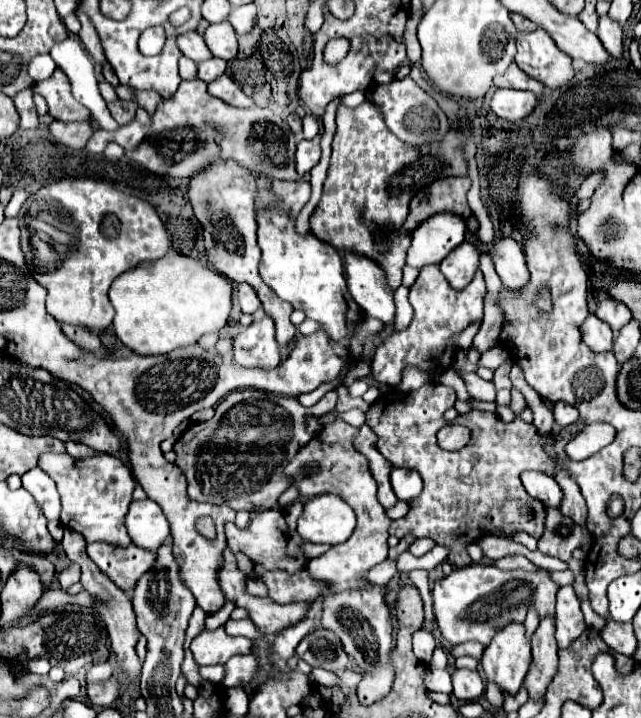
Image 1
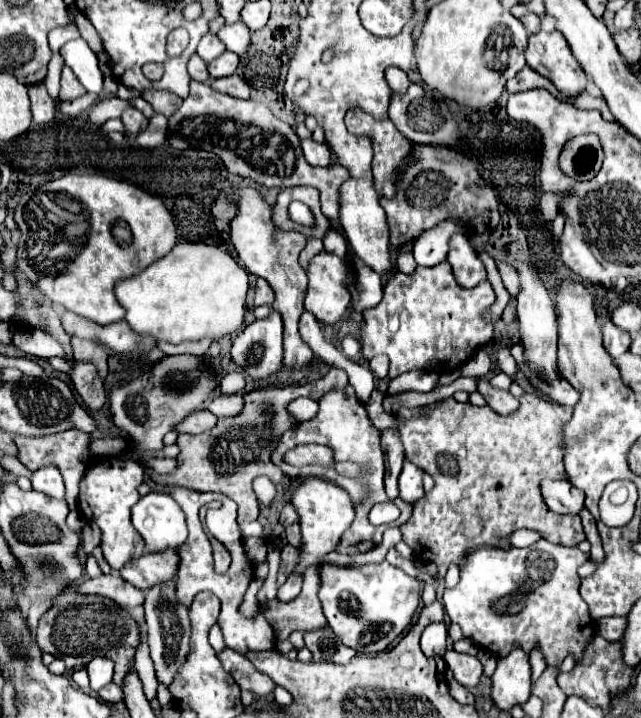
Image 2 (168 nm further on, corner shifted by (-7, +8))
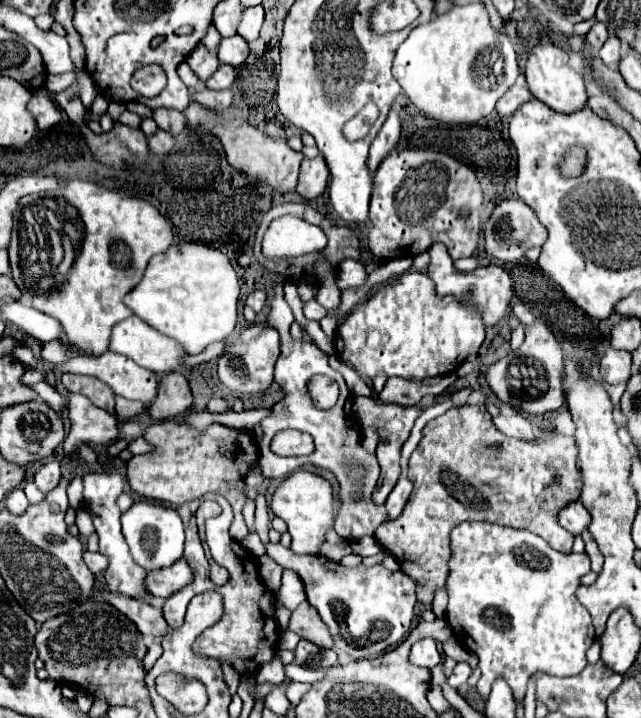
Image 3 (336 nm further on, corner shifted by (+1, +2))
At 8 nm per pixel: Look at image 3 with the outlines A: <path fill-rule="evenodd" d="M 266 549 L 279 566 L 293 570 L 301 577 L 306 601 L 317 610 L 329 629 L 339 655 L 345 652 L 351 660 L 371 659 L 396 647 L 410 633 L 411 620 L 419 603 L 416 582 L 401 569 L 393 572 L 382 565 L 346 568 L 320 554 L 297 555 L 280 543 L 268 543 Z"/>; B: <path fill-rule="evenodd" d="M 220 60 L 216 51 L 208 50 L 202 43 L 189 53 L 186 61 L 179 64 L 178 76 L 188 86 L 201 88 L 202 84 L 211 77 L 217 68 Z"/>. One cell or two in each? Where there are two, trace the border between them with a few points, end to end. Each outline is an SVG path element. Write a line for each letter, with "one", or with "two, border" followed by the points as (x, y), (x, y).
A: one
B: two, border (186, 61), (193, 72), (202, 83)

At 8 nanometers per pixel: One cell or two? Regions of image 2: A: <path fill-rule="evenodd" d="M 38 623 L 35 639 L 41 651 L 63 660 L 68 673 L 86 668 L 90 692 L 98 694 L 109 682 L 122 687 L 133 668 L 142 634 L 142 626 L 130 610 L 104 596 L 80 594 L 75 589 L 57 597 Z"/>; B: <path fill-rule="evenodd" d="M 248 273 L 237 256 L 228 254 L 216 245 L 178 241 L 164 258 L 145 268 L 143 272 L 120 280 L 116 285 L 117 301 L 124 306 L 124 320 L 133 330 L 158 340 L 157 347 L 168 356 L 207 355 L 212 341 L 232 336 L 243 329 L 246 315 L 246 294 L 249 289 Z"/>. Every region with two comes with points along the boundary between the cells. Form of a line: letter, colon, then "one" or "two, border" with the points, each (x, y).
A: two, border (86, 667), (94, 658), (99, 656), (108, 658), (113, 663), (112, 681)
B: two, border (212, 340), (210, 338), (203, 338), (185, 340), (175, 344), (164, 340), (158, 341)

